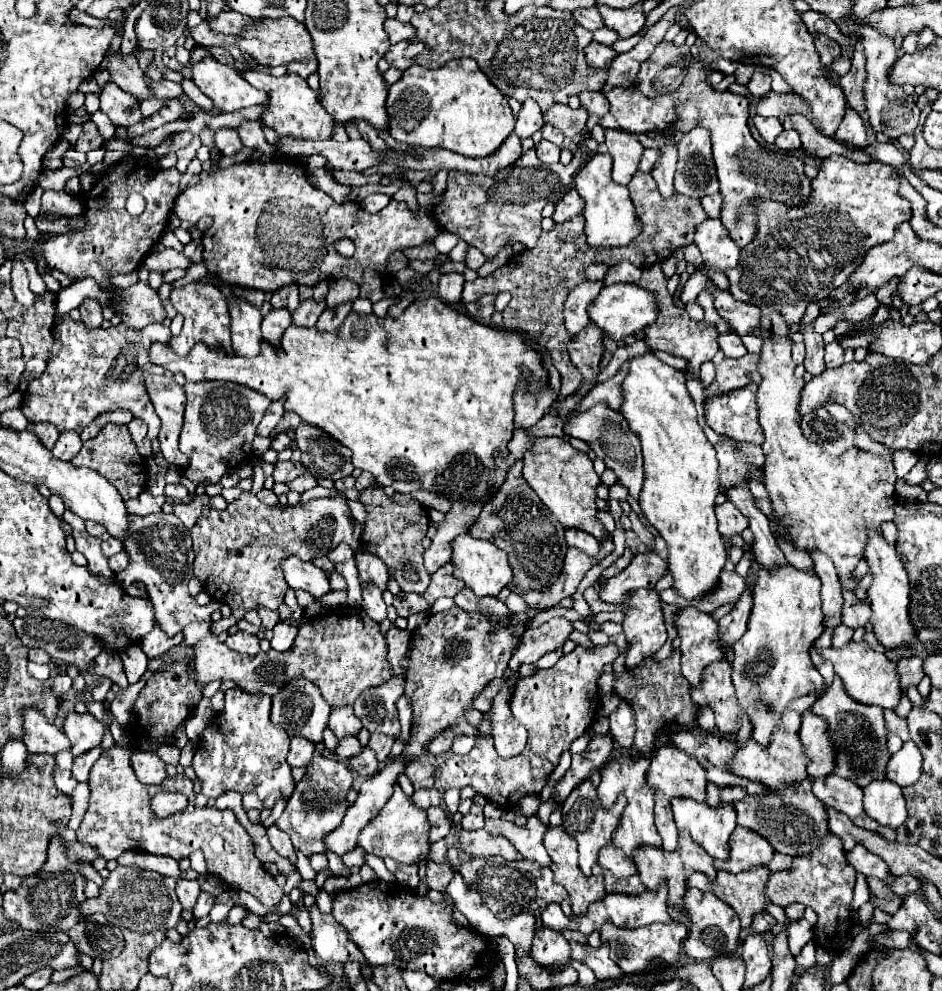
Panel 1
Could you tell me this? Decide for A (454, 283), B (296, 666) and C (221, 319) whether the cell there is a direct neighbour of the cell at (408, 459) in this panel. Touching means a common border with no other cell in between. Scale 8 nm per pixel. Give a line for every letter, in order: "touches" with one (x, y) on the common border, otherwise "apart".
A: touches (442, 300)
B: apart
C: touches (194, 345)

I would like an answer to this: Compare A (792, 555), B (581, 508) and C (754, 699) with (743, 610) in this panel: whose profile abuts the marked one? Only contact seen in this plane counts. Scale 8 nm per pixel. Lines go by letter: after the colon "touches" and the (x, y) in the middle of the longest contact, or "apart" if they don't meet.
A: apart
B: apart
C: touches (748, 617)

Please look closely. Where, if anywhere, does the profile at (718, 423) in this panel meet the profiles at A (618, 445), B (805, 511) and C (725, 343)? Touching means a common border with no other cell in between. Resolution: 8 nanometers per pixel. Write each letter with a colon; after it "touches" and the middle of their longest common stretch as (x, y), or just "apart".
A: apart
B: touches (757, 416)
C: apart

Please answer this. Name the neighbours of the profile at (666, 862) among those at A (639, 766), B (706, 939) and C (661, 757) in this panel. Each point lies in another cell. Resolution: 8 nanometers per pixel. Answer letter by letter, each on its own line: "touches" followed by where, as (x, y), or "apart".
A: touches (644, 846)
B: touches (683, 896)
C: touches (677, 844)

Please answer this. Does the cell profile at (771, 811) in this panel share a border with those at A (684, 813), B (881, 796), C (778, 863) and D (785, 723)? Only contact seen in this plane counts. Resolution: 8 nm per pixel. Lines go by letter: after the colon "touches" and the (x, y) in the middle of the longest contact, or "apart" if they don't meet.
A: touches (735, 814)
B: apart
C: touches (785, 854)
D: touches (788, 785)

